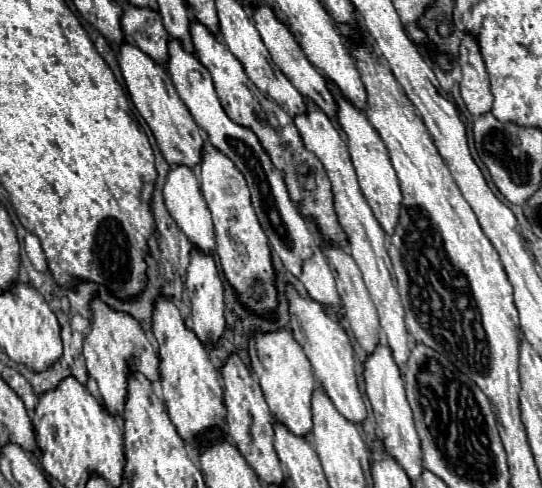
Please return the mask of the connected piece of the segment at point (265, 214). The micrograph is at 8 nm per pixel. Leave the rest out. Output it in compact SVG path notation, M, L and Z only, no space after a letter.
M177 38L169 40L167 70L171 74L171 80L173 80L173 86L179 94L179 98L185 102L185 106L193 114L195 122L205 130L205 134L209 136L209 142L215 148L219 148L225 156L229 156L237 164L237 168L245 174L259 224L261 224L263 232L267 234L271 248L283 260L285 268L299 282L303 282L305 290L309 292L309 296L313 300L325 304L331 310L337 310L341 306L341 300L335 290L335 280L329 270L327 258L321 252L317 236L313 234L313 230L309 230L309 222L301 216L301 210L297 210L297 204L289 198L285 178L283 178L281 170L275 170L273 162L269 162L269 154L265 154L265 148L261 146L259 138L253 134L253 130L239 126L225 114L225 110L217 98L217 92L213 88L209 70L195 58L193 52L187 52L181 46L181 42L177 42Z

